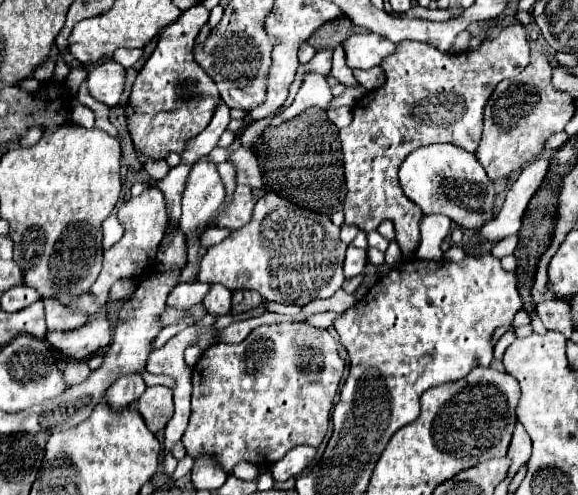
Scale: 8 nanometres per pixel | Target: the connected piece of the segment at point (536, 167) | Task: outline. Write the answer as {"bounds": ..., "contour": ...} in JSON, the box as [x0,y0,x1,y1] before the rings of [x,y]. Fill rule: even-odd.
{"bounds":[480,158,548,244],"contour":[[[536,158],[530,162],[526,168],[522,168],[520,176],[514,180],[510,186],[502,210],[480,228],[480,236],[492,244],[518,234],[522,226],[522,216],[528,206],[528,200],[534,196],[538,190],[544,174],[548,170],[548,160],[546,158]]]}

